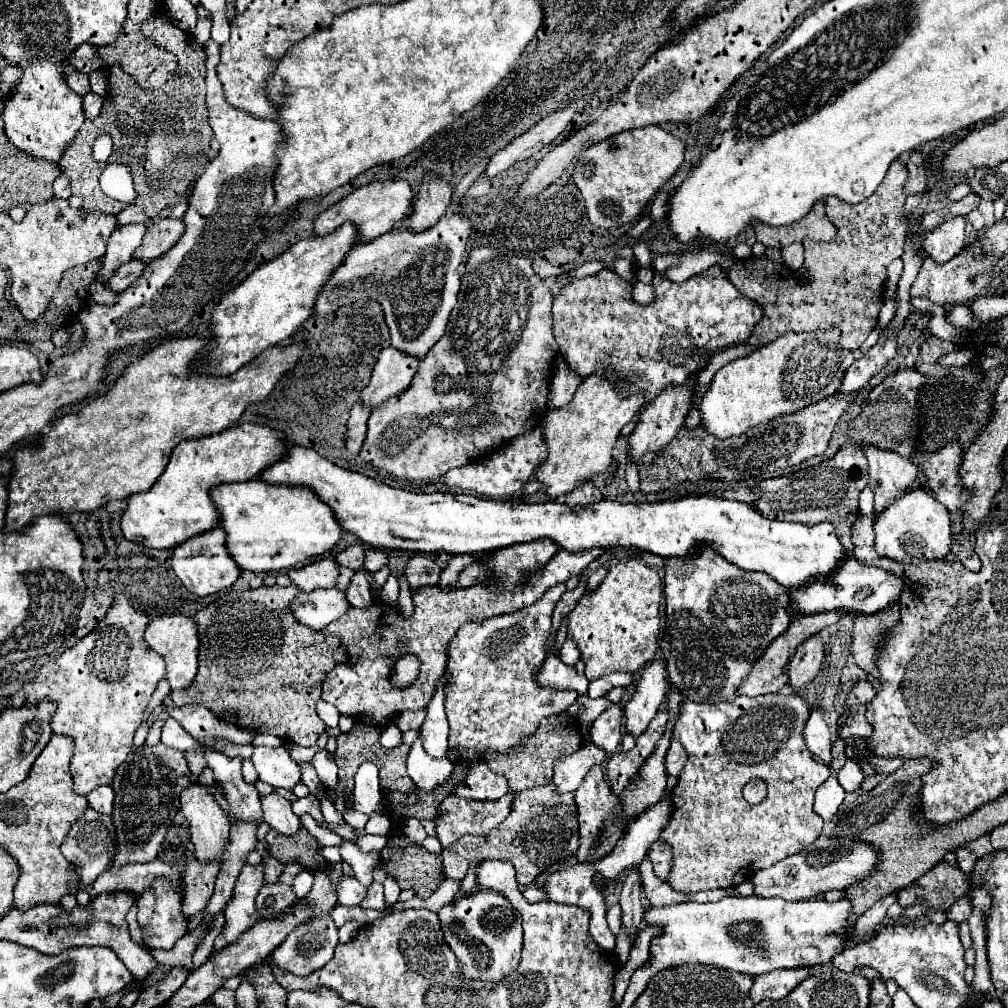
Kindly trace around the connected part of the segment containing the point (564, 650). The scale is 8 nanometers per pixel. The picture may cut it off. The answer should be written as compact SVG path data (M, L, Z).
M569 637L566 638L562 647L561 647L561 657L559 658L565 663L570 666L574 666L580 657L580 651L577 647L577 644L570 639Z

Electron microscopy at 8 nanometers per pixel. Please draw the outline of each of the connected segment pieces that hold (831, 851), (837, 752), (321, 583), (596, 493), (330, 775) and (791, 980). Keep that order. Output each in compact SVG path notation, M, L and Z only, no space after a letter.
M822 834L800 854L784 858L766 870L758 870L758 874L752 876L752 886L756 896L804 900L814 898L816 894L822 894L826 890L842 890L846 886L852 886L854 882L860 882L862 878L866 878L866 874L870 874L870 870L874 870L876 862L878 852L872 846L856 844L850 838L834 838Z
M838 738L838 740L833 744L831 765L840 765L840 769L847 761L845 745L846 742L845 740L842 740L842 738Z
M328 556L308 566L294 568L288 572L288 576L302 592L312 592L316 588L334 588L340 576L340 564L334 556Z
M586 482L586 486L582 486L582 490L574 490L574 494L566 496L566 504L568 506L582 506L582 504L592 504L592 502L600 502L602 494L598 488L594 488L590 482Z
M322 748L322 750L316 752L316 756L312 758L312 766L316 768L318 778L322 780L322 784L324 784L326 788L334 788L334 786L336 786L336 782L338 782L338 778L336 778L338 766L336 766L334 756L332 756L326 748Z
M774 970L756 978L750 988L750 1000L756 1004L760 1000L782 1000L790 994L802 980L806 980L812 970Z

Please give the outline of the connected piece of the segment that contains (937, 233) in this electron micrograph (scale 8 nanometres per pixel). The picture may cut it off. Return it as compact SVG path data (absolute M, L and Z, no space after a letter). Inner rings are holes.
M964 216L948 218L938 230L930 230L926 236L926 252L932 260L944 264L954 258L966 246L966 220Z

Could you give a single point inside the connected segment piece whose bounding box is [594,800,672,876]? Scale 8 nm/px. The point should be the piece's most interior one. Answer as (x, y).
(632, 847)

